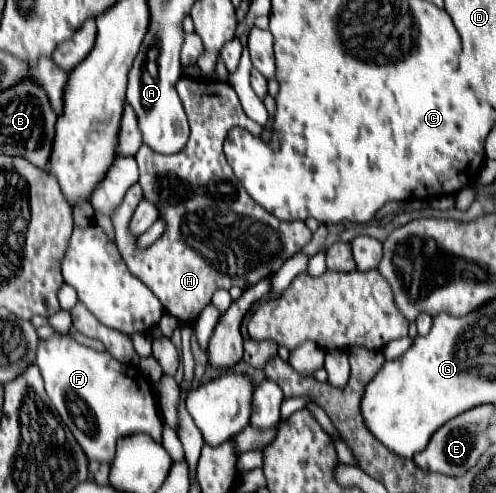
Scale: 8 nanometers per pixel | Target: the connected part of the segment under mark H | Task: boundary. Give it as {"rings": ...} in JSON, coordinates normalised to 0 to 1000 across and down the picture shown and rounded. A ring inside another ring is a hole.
{"rings":[[[381,154],[361,158],[353,178],[369,207],[369,219],[385,256],[381,288],[373,292],[373,304],[345,316],[317,312],[313,304],[300,304],[300,296],[284,292],[284,300],[272,312],[272,325],[280,333],[280,353],[284,353],[280,373],[288,377],[288,394],[284,394],[284,377],[268,373],[256,385],[244,418],[224,438],[224,446],[232,458],[234,499],[256,544],[284,572],[292,572],[292,580],[300,580],[300,588],[325,609],[325,617],[345,641],[353,641],[369,657],[389,657],[401,645],[405,629],[425,613],[425,600],[433,588],[442,584],[462,588],[466,580],[498,584],[546,560],[554,548],[571,540],[575,527],[583,527],[595,511],[607,511],[627,491],[631,471],[607,446],[599,450],[558,446],[530,418],[510,410],[510,402],[498,394],[498,385],[486,377],[482,365],[474,369],[474,353],[450,312],[450,284],[458,268],[470,256],[490,256],[514,276],[530,268],[530,256],[518,256],[518,247],[498,239],[498,231],[486,223],[478,187],[458,166],[442,166],[429,158],[381,158]],[[288,398],[300,402],[304,410],[317,410],[317,426],[325,426],[325,446],[333,446],[337,458],[325,483],[313,487],[300,503],[254,507],[254,491],[260,487],[268,491],[264,499],[272,499],[272,483],[260,475],[256,454]]]}

